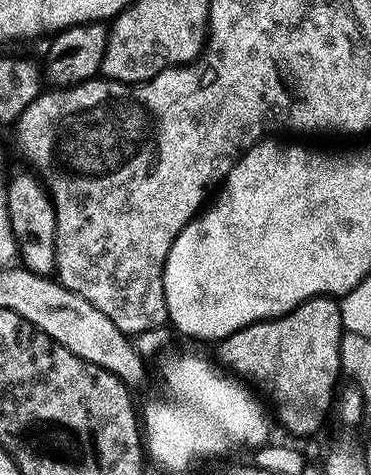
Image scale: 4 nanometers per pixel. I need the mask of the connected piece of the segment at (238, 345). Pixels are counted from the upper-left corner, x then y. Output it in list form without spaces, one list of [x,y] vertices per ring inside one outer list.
[[[318,296],[309,298],[303,304],[299,304],[291,312],[281,315],[280,318],[267,318],[264,322],[253,322],[250,326],[244,326],[241,330],[237,330],[231,336],[220,339],[216,357],[219,359],[220,365],[224,369],[234,373],[238,378],[246,383],[252,384],[254,387],[262,386],[269,393],[268,401],[274,402],[277,405],[277,418],[290,430],[293,434],[313,434],[325,422],[325,417],[331,414],[331,409],[335,404],[335,395],[338,393],[339,385],[337,386],[337,377],[342,377],[340,364],[340,340],[343,333],[340,320],[340,304],[336,297],[333,296]]]

